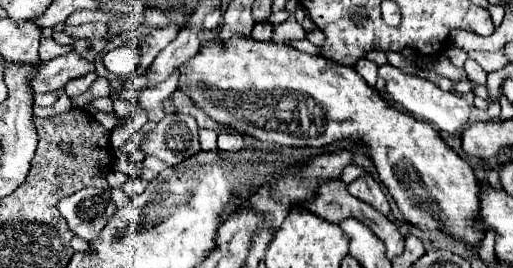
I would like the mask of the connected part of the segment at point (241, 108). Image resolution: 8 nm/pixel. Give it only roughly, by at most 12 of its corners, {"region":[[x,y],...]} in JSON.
{"region":[[206,40],[182,88],[278,146],[362,140],[406,222],[476,250],[480,184],[350,66]]}

